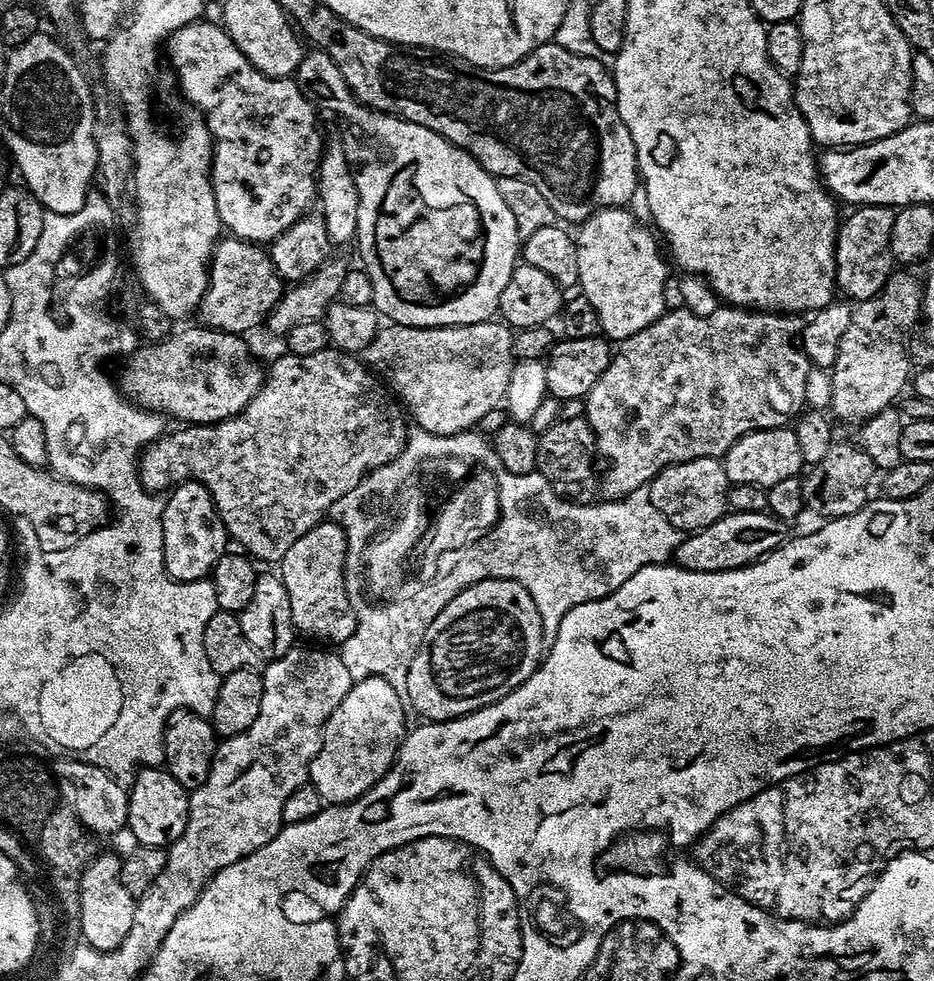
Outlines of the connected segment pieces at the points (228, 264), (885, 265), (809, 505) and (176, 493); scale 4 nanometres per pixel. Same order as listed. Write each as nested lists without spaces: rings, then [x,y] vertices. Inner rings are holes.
[[[224,238],[212,250],[212,262],[208,269],[208,289],[202,298],[198,309],[203,323],[209,328],[216,328],[219,332],[235,332],[248,334],[251,328],[256,328],[267,321],[272,307],[279,302],[286,291],[285,281],[281,280],[274,262],[268,257],[263,247],[257,246],[246,240]]]
[[[866,204],[849,212],[852,213],[843,217],[836,233],[836,286],[849,301],[859,302],[878,295],[892,277],[892,231],[897,209]]]
[[[833,443],[831,450],[822,458],[822,462],[811,465],[803,477],[802,498],[805,509],[817,512],[820,518],[849,516],[862,510],[870,499],[868,487],[873,487],[878,469],[876,463],[855,443]],[[872,475],[873,480],[872,480]]]
[[[185,480],[167,493],[163,506],[162,550],[168,576],[182,582],[205,579],[218,558],[222,558],[230,548],[228,531],[214,506],[212,495],[204,484],[196,480]]]

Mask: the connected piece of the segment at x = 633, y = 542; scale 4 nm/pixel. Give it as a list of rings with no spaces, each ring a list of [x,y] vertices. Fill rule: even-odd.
[[[501,471],[496,476],[496,482],[500,503],[500,516],[496,524],[480,536],[481,540],[473,539],[455,557],[457,560],[449,566],[448,572],[441,571],[435,578],[425,579],[421,588],[416,588],[409,596],[400,596],[389,604],[371,604],[357,594],[351,597],[357,628],[350,638],[339,645],[338,655],[350,670],[353,682],[377,676],[390,682],[396,692],[406,693],[406,674],[410,674],[410,662],[414,662],[414,654],[418,654],[422,638],[426,630],[430,630],[430,622],[434,622],[434,618],[438,618],[438,614],[446,610],[446,606],[459,592],[483,580],[513,580],[526,586],[526,594],[534,598],[534,606],[538,606],[538,614],[542,618],[545,649],[550,649],[556,641],[562,618],[566,618],[566,614],[574,610],[574,606],[582,606],[582,602],[608,596],[618,590],[618,586],[622,586],[626,578],[634,578],[634,574],[638,574],[638,570],[648,564],[671,561],[682,539],[680,529],[661,514],[658,506],[654,506],[648,496],[647,487],[634,490],[623,500],[596,504],[597,502],[577,502],[560,495],[550,481],[537,471],[530,474]]]

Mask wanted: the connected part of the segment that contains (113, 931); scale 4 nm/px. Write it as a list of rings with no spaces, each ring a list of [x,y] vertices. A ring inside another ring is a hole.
[[[100,852],[83,865],[80,873],[81,916],[78,932],[84,935],[81,936],[83,943],[103,952],[113,952],[122,938],[126,938],[134,922],[136,900],[128,893],[126,886],[122,886],[121,863],[119,855],[116,857],[112,852]]]

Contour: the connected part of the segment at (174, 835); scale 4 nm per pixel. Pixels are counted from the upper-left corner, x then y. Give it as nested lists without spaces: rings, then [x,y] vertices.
[[[163,767],[141,768],[130,785],[127,831],[145,849],[167,849],[186,830],[188,798],[189,793]]]

